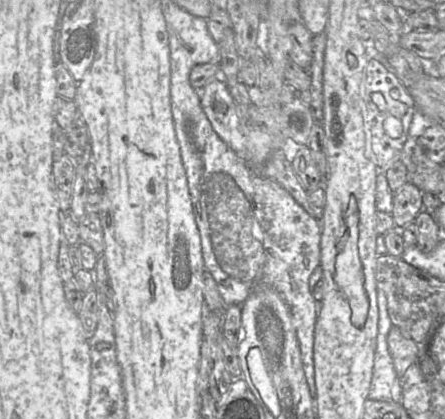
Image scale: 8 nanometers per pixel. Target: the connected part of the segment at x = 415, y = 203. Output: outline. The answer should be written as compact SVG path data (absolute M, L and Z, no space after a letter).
M408 182L403 185L393 198L392 217L399 229L404 229L414 222L423 208L423 192L414 184Z

